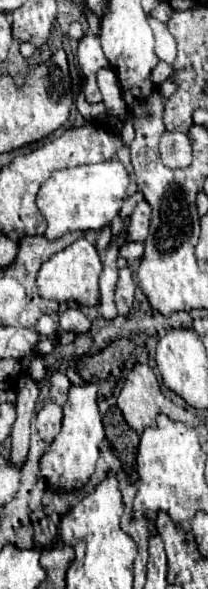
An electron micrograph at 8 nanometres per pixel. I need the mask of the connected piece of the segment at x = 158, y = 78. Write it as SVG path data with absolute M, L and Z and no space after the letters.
M159 61L159 65L157 65L157 67L151 71L151 77L149 77L149 79L151 79L155 85L157 85L157 83L161 85L161 83L163 83L163 81L165 81L169 75L171 75L171 67L169 67L167 63Z

